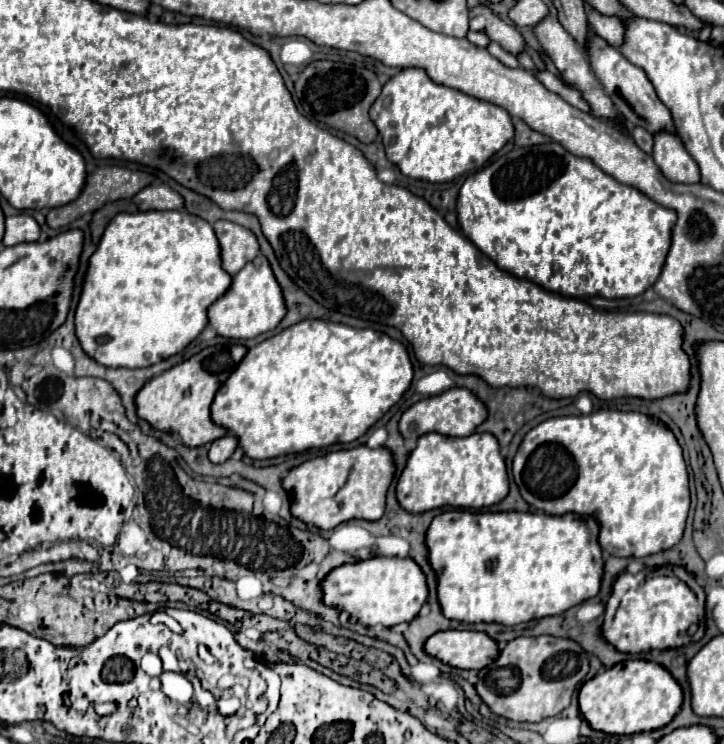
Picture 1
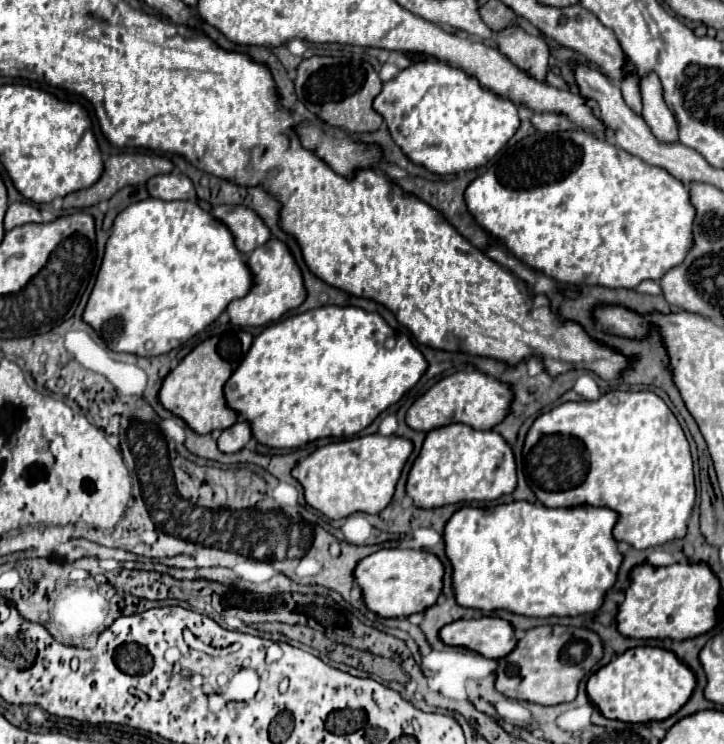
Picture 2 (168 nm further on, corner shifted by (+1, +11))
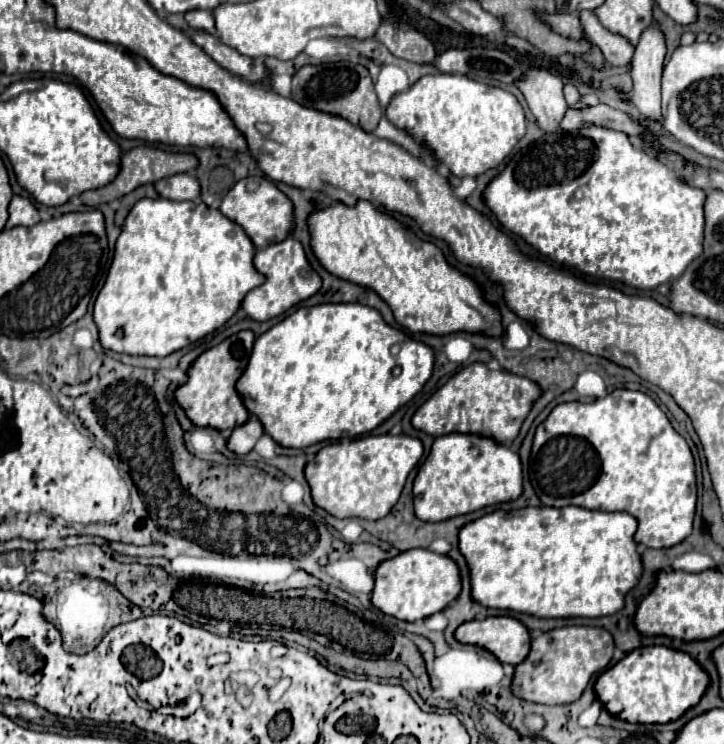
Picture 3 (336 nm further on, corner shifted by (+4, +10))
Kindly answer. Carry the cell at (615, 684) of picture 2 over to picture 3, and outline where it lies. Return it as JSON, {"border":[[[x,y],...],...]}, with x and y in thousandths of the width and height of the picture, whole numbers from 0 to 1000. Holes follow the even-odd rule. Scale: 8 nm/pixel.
{"border":[[[892,868],[873,874],[854,892],[834,901],[820,919],[820,930],[840,960],[856,968],[920,973],[936,968],[950,952],[964,946],[975,922],[978,906],[953,884],[953,879],[920,868]]]}

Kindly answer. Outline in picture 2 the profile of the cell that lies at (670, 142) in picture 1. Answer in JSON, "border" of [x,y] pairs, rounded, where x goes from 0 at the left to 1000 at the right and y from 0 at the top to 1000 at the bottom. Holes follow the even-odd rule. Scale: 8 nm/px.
{"border":[[[905,98],[885,103],[885,130],[888,130],[888,160],[913,190],[935,190],[935,168],[927,147],[916,136],[916,117]]]}

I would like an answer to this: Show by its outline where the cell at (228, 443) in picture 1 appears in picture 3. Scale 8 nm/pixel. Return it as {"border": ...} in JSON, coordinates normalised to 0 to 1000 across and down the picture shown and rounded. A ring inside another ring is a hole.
{"border":[[[343,565],[334,573],[320,578],[315,589],[315,605],[320,605],[323,610],[343,610],[362,583],[365,578],[359,565]]]}

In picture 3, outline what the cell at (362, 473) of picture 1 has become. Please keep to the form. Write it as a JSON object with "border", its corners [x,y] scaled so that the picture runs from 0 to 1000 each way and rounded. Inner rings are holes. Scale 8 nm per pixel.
{"border":[[[528,583],[503,586],[475,594],[461,594],[428,618],[420,629],[423,645],[431,659],[431,672],[436,680],[448,683],[464,696],[506,696],[525,699],[547,677],[566,632],[583,616],[583,594],[561,583]]]}

